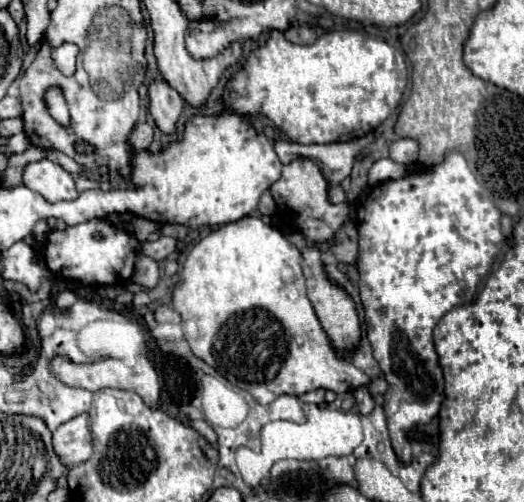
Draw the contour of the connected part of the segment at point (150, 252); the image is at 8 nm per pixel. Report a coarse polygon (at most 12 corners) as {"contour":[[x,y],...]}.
{"contour":[[159,236],[143,244],[143,254],[165,260],[175,252],[177,240]]}

